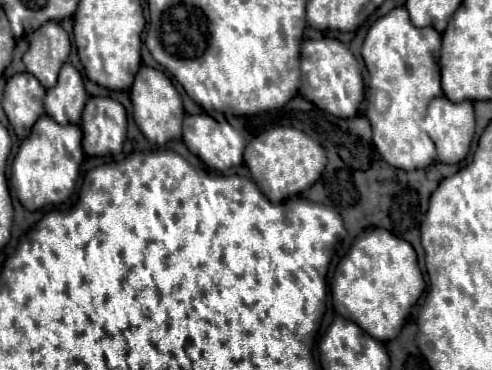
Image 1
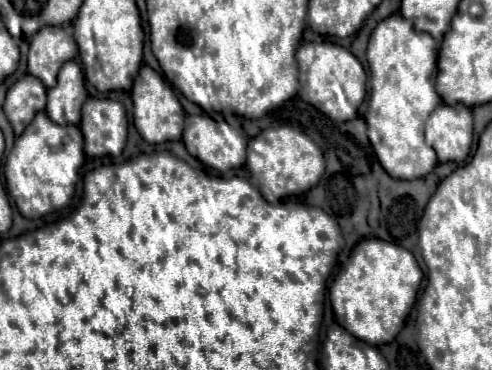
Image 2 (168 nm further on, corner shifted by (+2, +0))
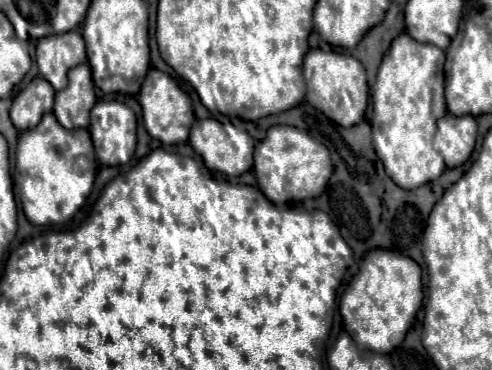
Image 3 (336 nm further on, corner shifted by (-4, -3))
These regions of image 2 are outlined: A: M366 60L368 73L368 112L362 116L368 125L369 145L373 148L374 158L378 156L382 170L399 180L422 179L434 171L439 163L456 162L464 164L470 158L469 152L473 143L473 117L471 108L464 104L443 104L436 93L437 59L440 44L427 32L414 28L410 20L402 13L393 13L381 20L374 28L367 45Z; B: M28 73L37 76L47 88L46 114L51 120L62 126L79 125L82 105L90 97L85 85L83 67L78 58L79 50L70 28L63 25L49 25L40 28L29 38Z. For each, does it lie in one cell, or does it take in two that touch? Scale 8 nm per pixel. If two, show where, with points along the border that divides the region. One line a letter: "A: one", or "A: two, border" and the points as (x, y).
A: two, border (442, 103), (427, 116), (424, 123), (424, 138), (433, 148), (438, 162)
B: two, border (75, 60), (69, 59), (66, 61), (57, 71), (56, 82), (47, 88)

